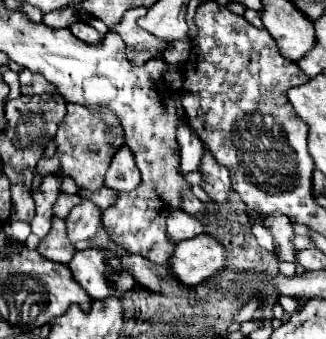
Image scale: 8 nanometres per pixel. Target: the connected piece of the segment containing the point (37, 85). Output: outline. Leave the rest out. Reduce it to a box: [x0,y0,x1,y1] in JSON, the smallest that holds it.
[20,69,58,97]

